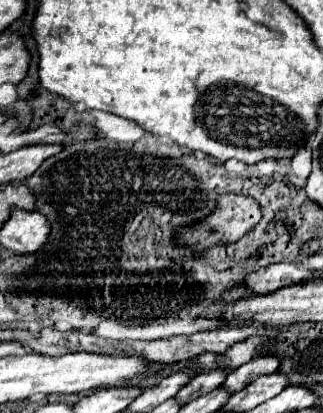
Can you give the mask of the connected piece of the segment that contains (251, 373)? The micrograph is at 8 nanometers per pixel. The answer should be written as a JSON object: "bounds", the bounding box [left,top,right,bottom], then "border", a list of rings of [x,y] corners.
{"bounds":[222,356,278,394],"border":[[[274,356],[254,358],[254,360],[250,360],[250,362],[234,368],[234,370],[228,374],[226,382],[222,384],[222,388],[224,388],[226,392],[234,394],[234,392],[240,392],[240,390],[242,390],[244,386],[248,386],[250,382],[254,382],[256,378],[266,376],[266,374],[272,374],[272,372],[276,372],[276,370],[278,370],[278,358],[274,358]]]}

